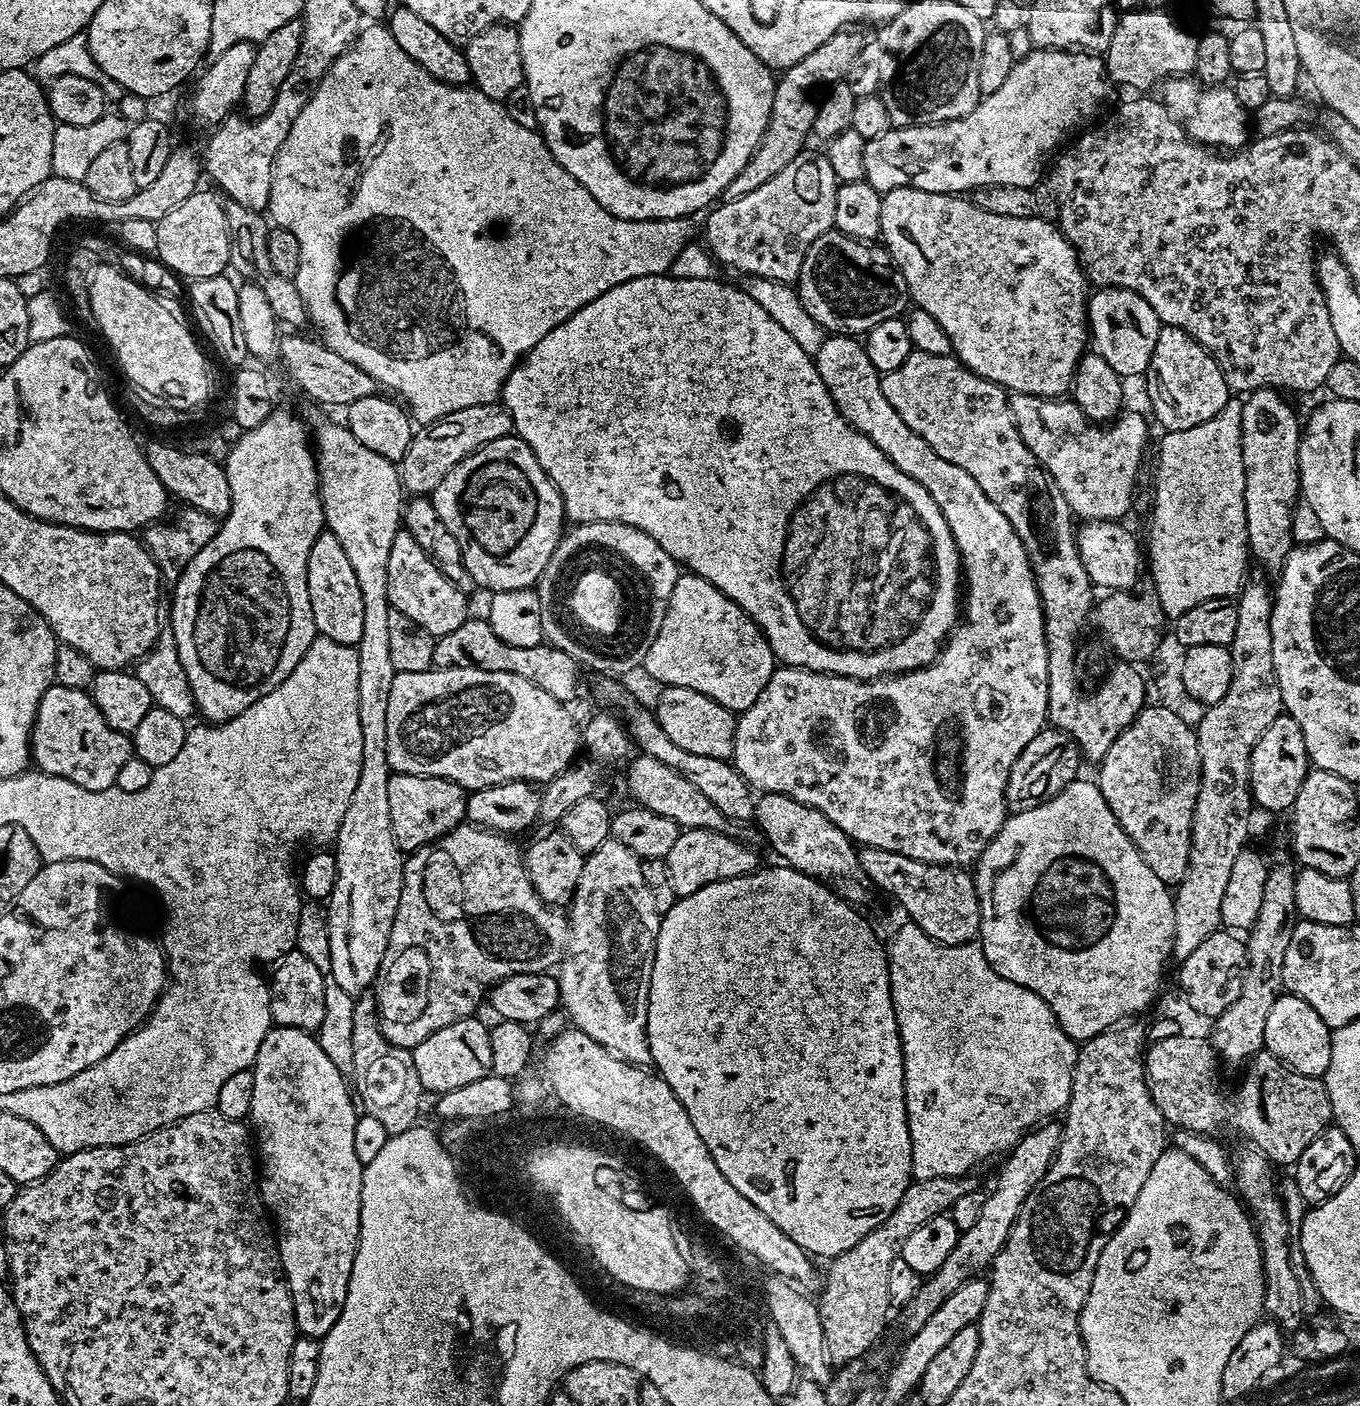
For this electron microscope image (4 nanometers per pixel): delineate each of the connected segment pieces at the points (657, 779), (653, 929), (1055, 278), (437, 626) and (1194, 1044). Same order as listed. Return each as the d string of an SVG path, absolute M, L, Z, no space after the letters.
M637 755L637 760L628 768L628 792L633 796L635 803L646 810L654 810L654 814L662 814L666 818L674 818L681 829L701 828L702 830L714 830L715 832L724 832L728 836L735 836L737 840L753 846L761 843L762 837L759 828L751 823L744 822L737 825L706 794L702 794L678 770L670 770L670 766L665 766L663 762L658 762L658 758Z
M611 838L602 842L598 850L585 855L582 874L567 913L570 935L564 959L558 965L558 979L560 1004L568 1011L572 1019L569 1021L582 1030L584 1036L594 1038L594 1042L608 1048L621 1060L644 1066L652 1058L648 1049L648 999L662 914L658 906L654 906L646 878L642 878L640 862L622 842Z
M899 188L883 193L883 197L882 230L880 231L883 247L888 249L888 257L895 262L898 275L906 282L911 303L915 307L926 310L926 314L930 314L938 322L938 326L942 326L942 330L946 332L946 338L950 338L950 346L956 359L962 361L974 374L994 382L1009 393L1021 392L1035 396L1063 397L1071 389L1072 376L1076 372L1078 362L1084 357L1086 345L1090 340L1088 326L1090 292L1086 287L1086 277L1084 269L1080 266L1080 259L1076 257L1072 243L1065 238L1059 227L1053 221L1043 220L1035 215L1026 218L1005 218L1003 214L990 214L990 210L982 210L971 199L960 194Z
M401 530L396 533L394 546L390 546L388 567L388 602L395 611L406 614L406 618L414 618L418 626L439 638L450 634L450 630L458 630L462 622L470 619L468 600L464 596L467 596L465 589L454 586L454 582L441 574L409 532Z
M1182 1035L1163 1038L1147 1049L1143 1061L1144 1078L1154 1106L1158 1106L1173 1129L1220 1134L1216 1132L1233 1124L1245 1141L1265 1152L1276 1166L1295 1165L1302 1150L1333 1123L1330 1094L1326 1094L1323 1079L1298 1074L1267 1050L1257 1052L1247 1061L1244 1077L1233 1096L1227 1096L1220 1085L1220 1072L1216 1069L1218 1057L1207 1039Z

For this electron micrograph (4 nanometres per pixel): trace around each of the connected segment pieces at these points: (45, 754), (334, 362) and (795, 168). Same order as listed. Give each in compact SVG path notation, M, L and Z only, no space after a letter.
M53 683L42 694L32 727L30 760L39 771L66 778L91 792L116 787L118 773L134 755L132 738L127 732L112 728L92 701L91 691L70 690Z
M288 334L292 336L281 335L278 340L278 360L284 363L284 368L288 371L288 376L309 396L312 400L317 400L320 404L341 404L347 406L353 404L358 398L366 398L367 396L377 395L378 385L374 378L370 378L370 374L366 374L366 370L358 370L358 366L354 366L354 362L349 362L347 358L342 358L342 354L334 354L332 348L324 345L323 340L308 336L300 336L304 334Z
M823 151L799 152L779 174L774 174L770 182L758 186L758 190L750 190L750 194L742 194L737 200L724 200L721 208L713 207L707 213L708 221L704 224L703 243L717 265L733 268L744 276L761 276L767 280L777 280L783 284L792 284L800 279L802 258L806 258L806 250L823 234L834 228L834 194L838 181L828 170L828 158Z

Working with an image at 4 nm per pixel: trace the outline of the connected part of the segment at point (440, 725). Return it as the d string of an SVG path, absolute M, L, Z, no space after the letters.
M433 667L426 672L406 674L397 672L394 686L390 686L390 703L386 709L386 754L388 766L393 773L401 776L437 776L452 780L465 790L489 788L515 780L527 780L533 786L543 786L548 781L565 772L568 765L577 759L582 748L582 732L576 728L576 720L567 712L561 701L555 700L542 686L534 686L534 682L526 682L526 678L518 678L518 674L502 674L481 668L437 668Z

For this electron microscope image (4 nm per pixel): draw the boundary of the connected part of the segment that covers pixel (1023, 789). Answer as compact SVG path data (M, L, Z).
M1046 726L1037 736L1030 738L1026 750L1018 754L1006 782L1004 802L1009 813L1030 810L1058 794L1070 781L1081 775L1080 748L1061 730Z

